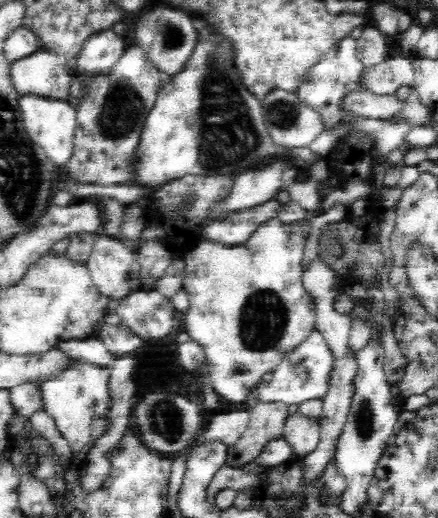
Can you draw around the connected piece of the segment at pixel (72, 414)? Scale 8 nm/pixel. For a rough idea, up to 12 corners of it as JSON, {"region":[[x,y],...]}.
{"region":[[69,360],[36,377],[73,455],[104,416],[108,368]]}

